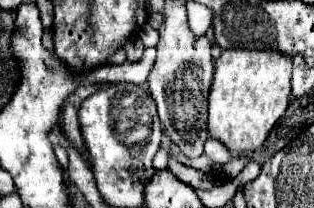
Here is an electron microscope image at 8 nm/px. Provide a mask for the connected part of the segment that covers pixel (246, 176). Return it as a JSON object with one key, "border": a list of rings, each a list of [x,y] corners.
{"border":[[[251,160],[251,162],[249,162],[249,164],[247,164],[243,170],[241,170],[241,174],[235,178],[235,182],[237,182],[239,186],[249,184],[249,182],[251,182],[251,180],[253,180],[253,178],[259,174],[259,168],[261,168],[261,166],[259,166],[257,162],[253,162],[253,160]]]}

